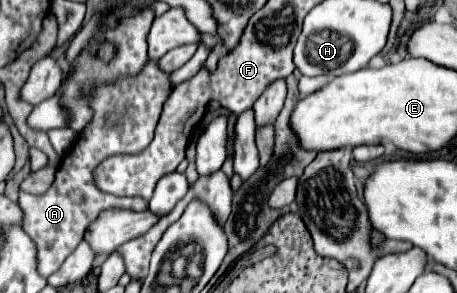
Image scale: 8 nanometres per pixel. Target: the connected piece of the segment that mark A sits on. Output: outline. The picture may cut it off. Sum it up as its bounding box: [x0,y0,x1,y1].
[17,59,173,277]

